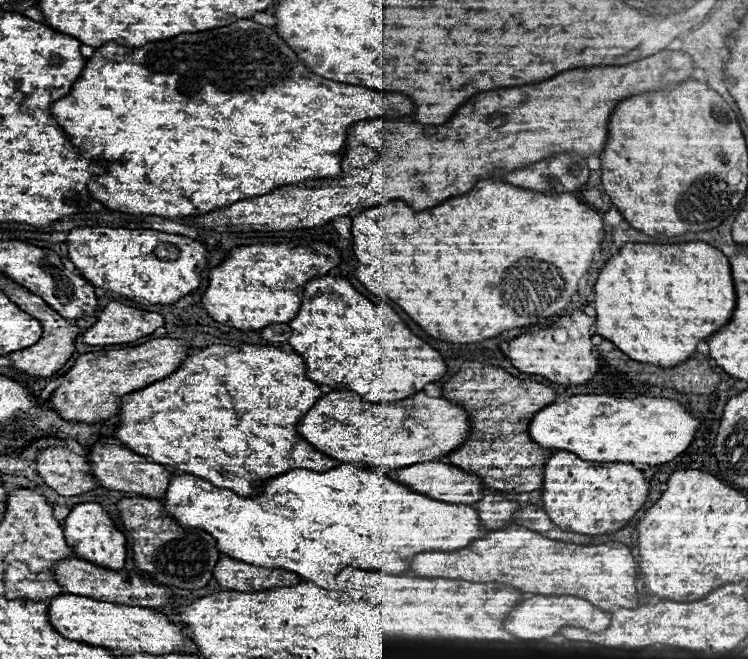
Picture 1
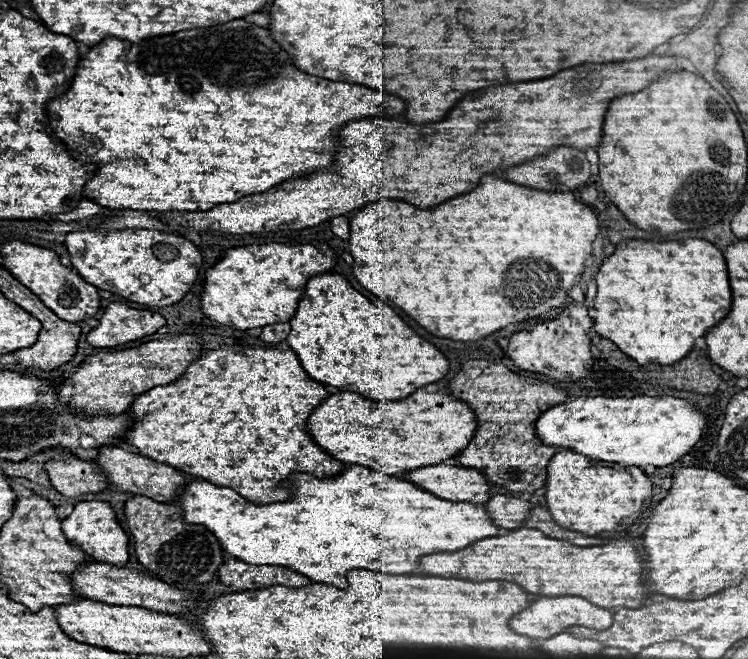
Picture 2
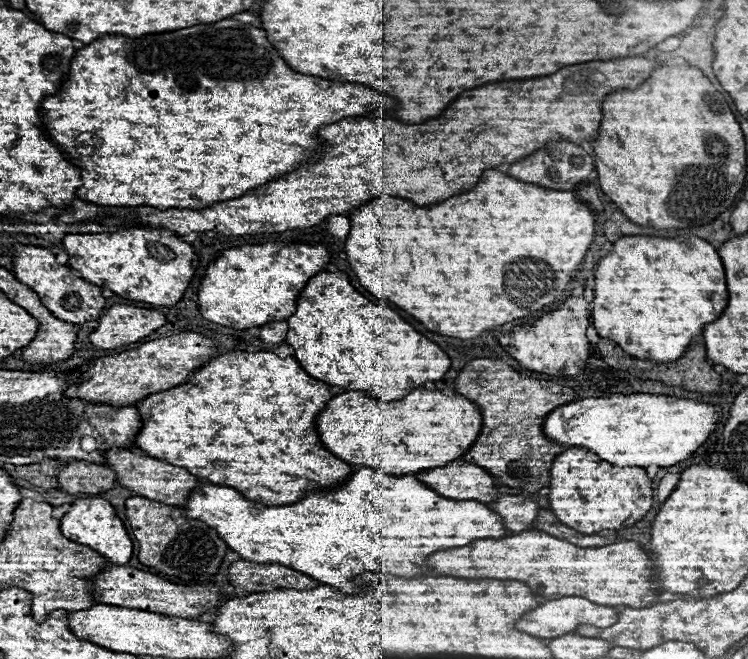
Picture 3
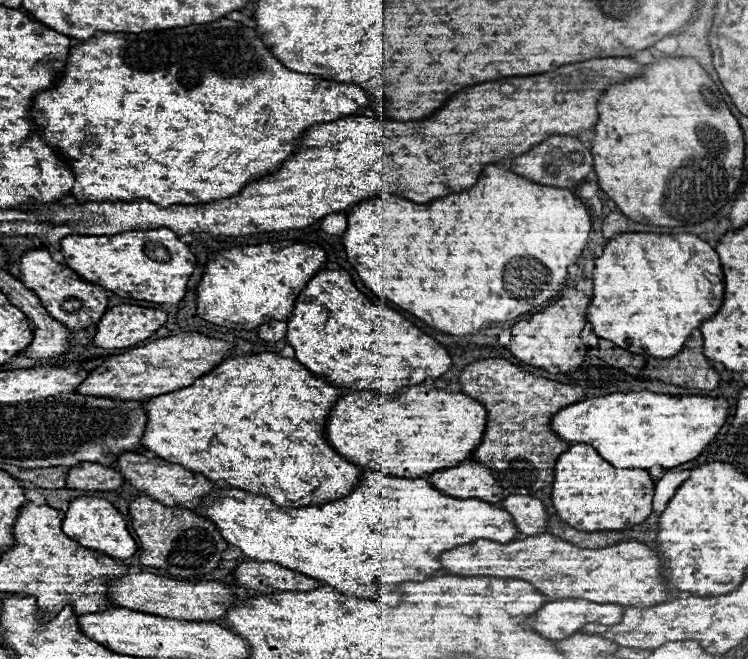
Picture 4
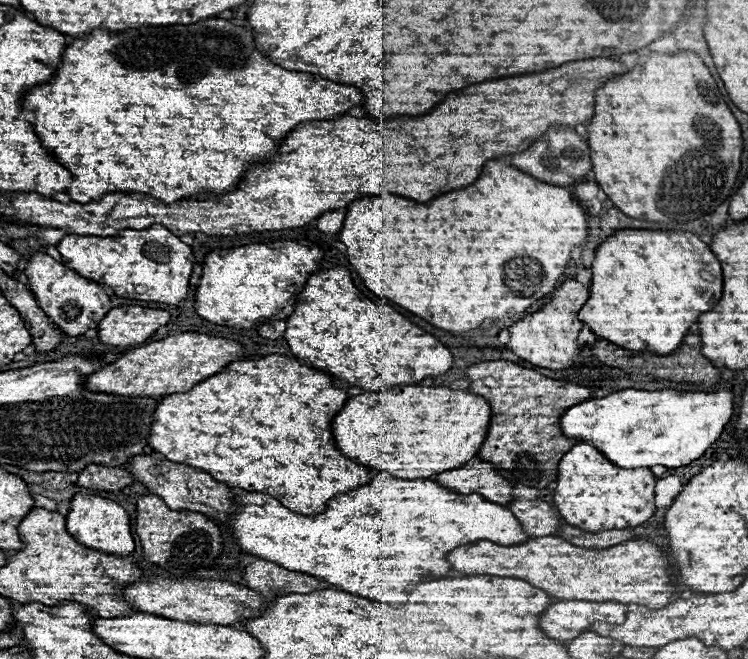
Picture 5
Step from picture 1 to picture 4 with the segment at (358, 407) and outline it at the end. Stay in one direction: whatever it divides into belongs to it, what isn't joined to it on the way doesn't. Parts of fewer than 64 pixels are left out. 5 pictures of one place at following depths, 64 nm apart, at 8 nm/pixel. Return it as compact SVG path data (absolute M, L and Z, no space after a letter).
M423 385L404 388L394 398L378 396L366 390L346 394L338 400L338 404L334 404L326 420L326 440L342 458L346 458L352 464L358 464L360 468L380 470L384 474L400 478L420 478L424 474L456 466L458 462L466 460L470 452L480 444L484 430L486 430L486 408L478 400L462 392L450 394L444 390L428 390Z

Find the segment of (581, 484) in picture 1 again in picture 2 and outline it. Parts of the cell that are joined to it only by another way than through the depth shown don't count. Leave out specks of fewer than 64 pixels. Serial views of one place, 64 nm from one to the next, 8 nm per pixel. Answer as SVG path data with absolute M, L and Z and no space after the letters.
M572 450L558 452L548 466L546 502L552 518L558 526L584 532L586 536L626 530L648 508L650 496L652 482L636 466L598 462Z

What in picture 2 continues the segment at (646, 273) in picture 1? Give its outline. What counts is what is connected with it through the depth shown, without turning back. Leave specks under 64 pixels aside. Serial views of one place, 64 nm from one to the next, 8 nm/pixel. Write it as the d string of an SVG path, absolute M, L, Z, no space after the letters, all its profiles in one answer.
M688 238L686 242L648 242L648 240L622 240L616 246L616 252L612 256L608 256L604 260L604 264L600 266L598 274L596 274L596 284L598 284L598 294L594 300L594 308L596 308L596 318L594 318L594 330L602 336L612 340L626 356L632 356L638 364L646 364L646 362L654 362L654 364L674 364L680 362L682 358L686 358L690 354L690 350L694 348L696 338L702 338L708 334L710 328L714 328L716 324L720 324L726 314L730 312L732 306L732 292L730 292L730 282L728 282L728 270L726 270L726 260L724 254L712 246L706 240L700 238Z

